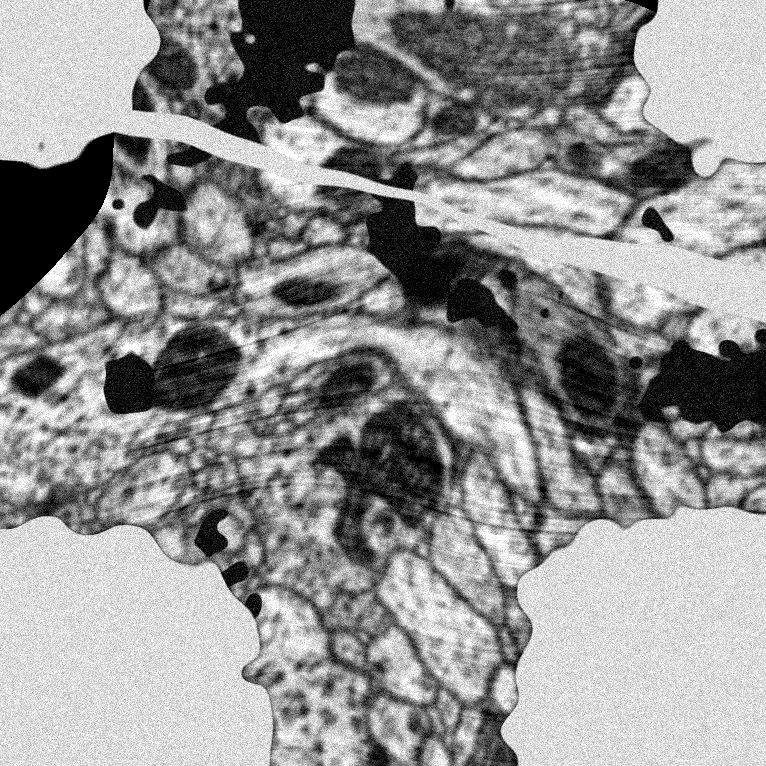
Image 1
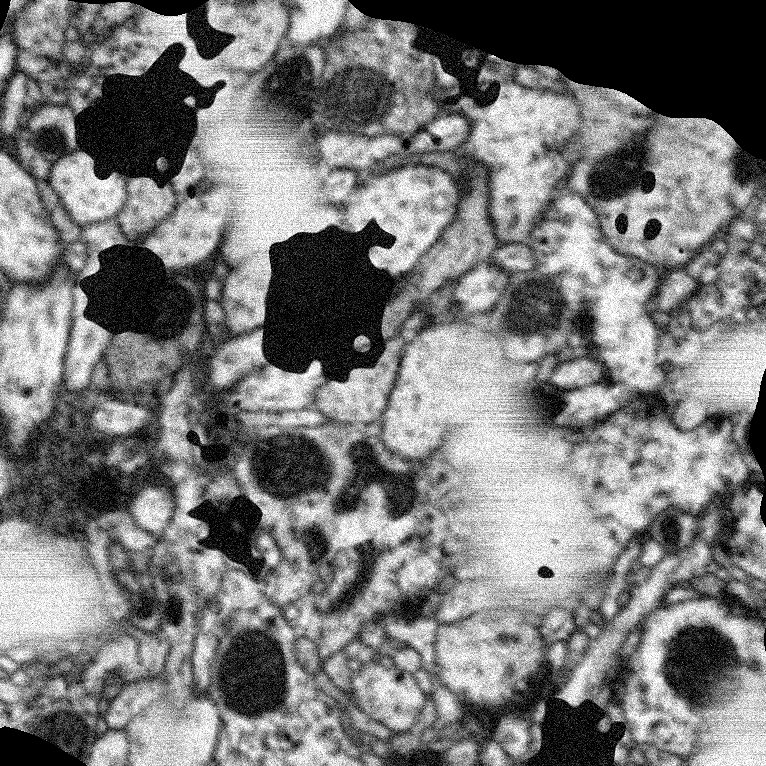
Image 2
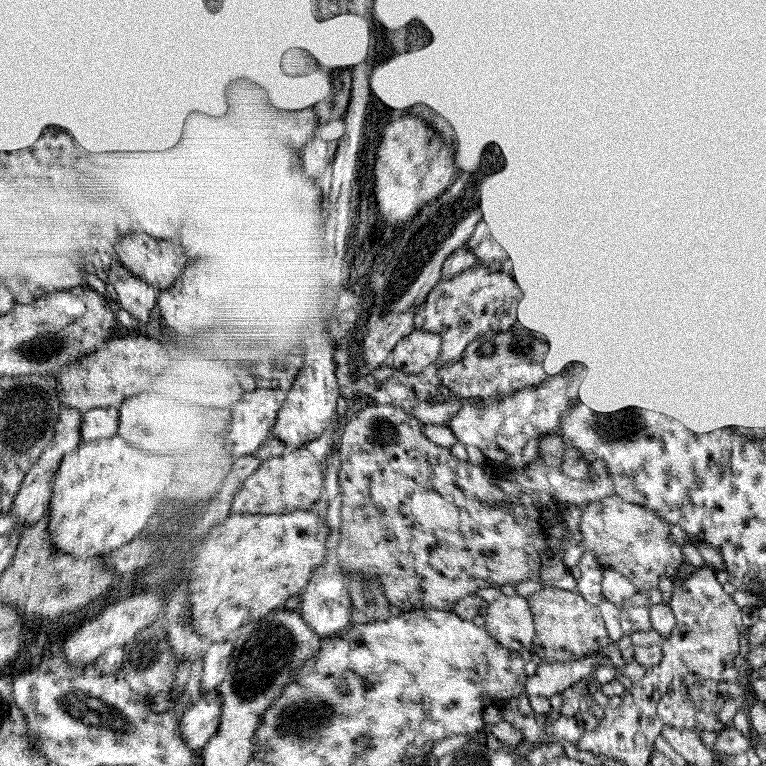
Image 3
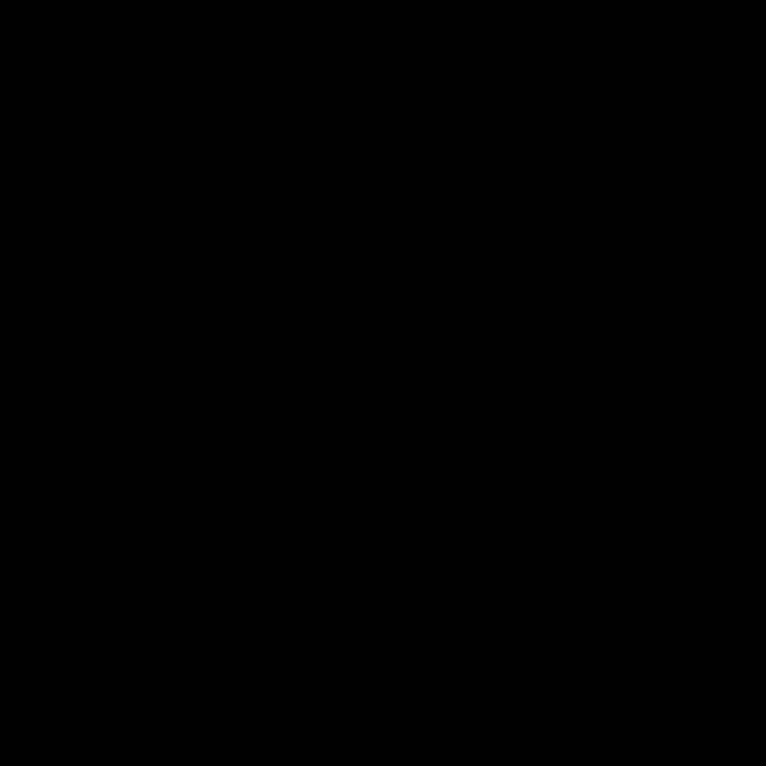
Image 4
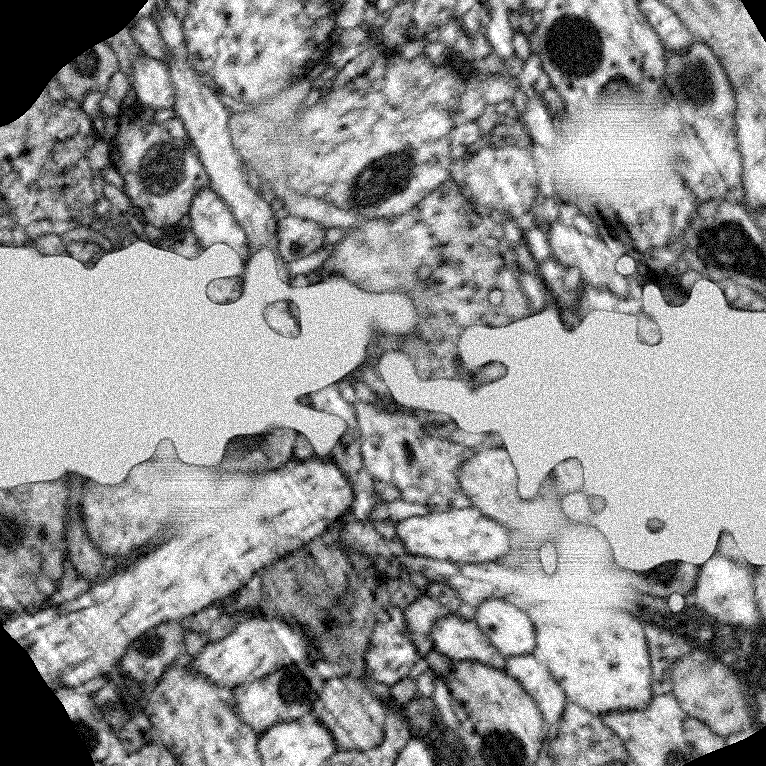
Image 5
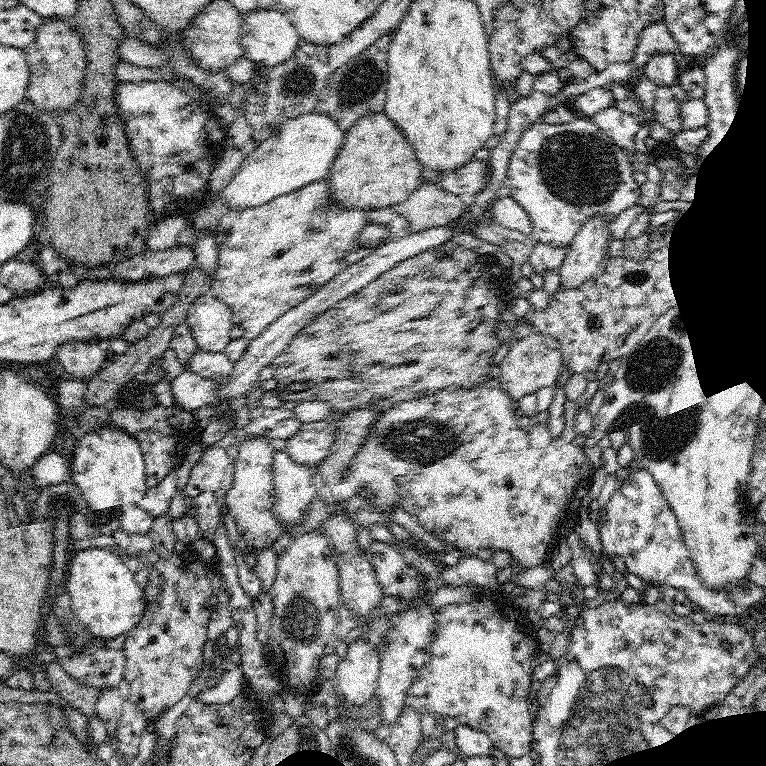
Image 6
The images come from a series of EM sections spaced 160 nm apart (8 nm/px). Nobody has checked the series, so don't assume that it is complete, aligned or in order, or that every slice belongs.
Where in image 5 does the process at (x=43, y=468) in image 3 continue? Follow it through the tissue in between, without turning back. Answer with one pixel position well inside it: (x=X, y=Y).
(x=655, y=742)

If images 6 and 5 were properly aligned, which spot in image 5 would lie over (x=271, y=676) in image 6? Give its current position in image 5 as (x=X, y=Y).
(x=115, y=160)

